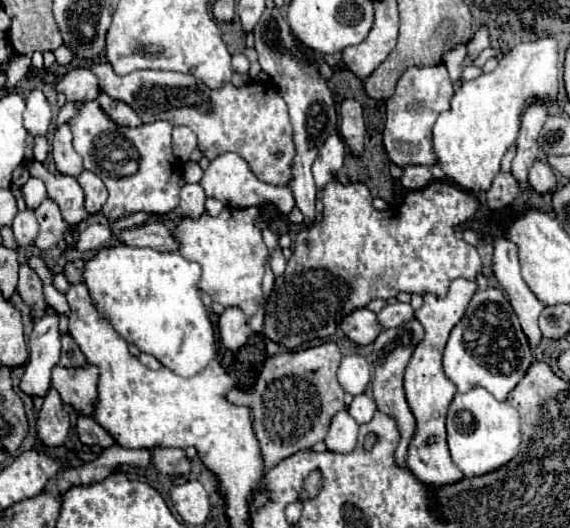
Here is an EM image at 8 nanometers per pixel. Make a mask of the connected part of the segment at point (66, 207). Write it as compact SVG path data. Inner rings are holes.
M32 162L32 166L30 166L32 176L44 180L48 198L52 198L60 206L62 218L68 224L80 224L82 220L88 218L88 212L84 210L84 192L80 184L76 182L76 178L62 176L62 174L50 174L38 162Z

